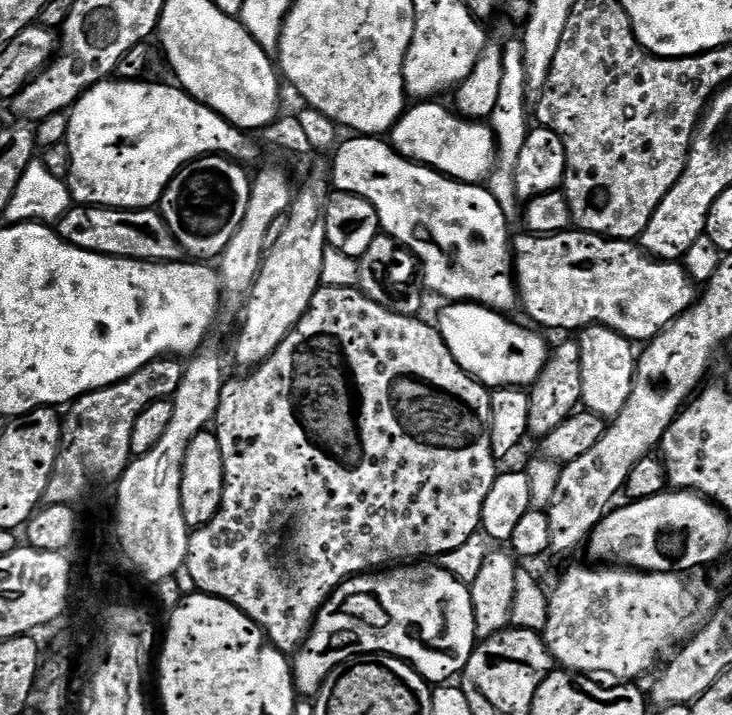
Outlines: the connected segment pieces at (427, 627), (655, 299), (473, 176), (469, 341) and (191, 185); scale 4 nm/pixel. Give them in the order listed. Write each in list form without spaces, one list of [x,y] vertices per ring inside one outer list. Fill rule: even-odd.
[[[412,562],[407,566],[393,567],[383,574],[354,576],[337,586],[334,594],[316,615],[308,641],[295,653],[294,683],[301,697],[312,698],[319,693],[324,679],[331,672],[337,671],[358,656],[383,654],[407,660],[429,685],[439,686],[455,681],[463,673],[477,643],[471,587],[442,568],[439,563]]]
[[[579,230],[559,232],[553,236],[523,235],[514,240],[518,304],[522,312],[524,308],[525,314],[533,320],[533,325],[541,324],[536,325],[541,329],[561,328],[568,332],[564,334],[572,334],[572,331],[575,333],[592,324],[600,324],[622,334],[627,340],[647,342],[666,330],[666,326],[673,324],[698,299],[697,285],[681,263],[655,259],[631,240],[610,240],[606,236]]]
[[[420,102],[417,108],[409,107],[400,117],[399,123],[390,133],[390,143],[399,156],[404,156],[415,164],[425,164],[451,180],[461,180],[467,184],[484,184],[492,175],[498,163],[496,133],[487,123],[467,119],[457,114],[451,107],[443,108],[440,102]]]
[[[452,302],[444,307],[448,308],[440,312],[440,336],[446,342],[450,354],[454,354],[458,366],[462,366],[462,370],[469,372],[489,390],[527,389],[535,384],[548,364],[550,355],[550,344],[548,348],[547,342],[539,336],[539,331],[531,327],[523,328],[505,313],[484,308],[475,302]]]
[[[204,156],[187,164],[166,186],[158,211],[189,257],[208,262],[230,246],[230,238],[238,234],[238,226],[246,218],[246,206],[250,206],[253,177],[248,172],[245,165],[227,156]]]

